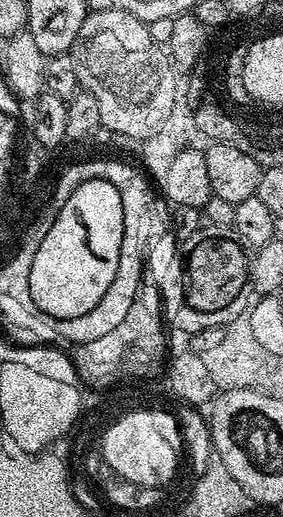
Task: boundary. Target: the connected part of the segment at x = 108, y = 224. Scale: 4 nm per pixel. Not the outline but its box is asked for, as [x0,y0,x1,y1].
[30,178,123,318]

